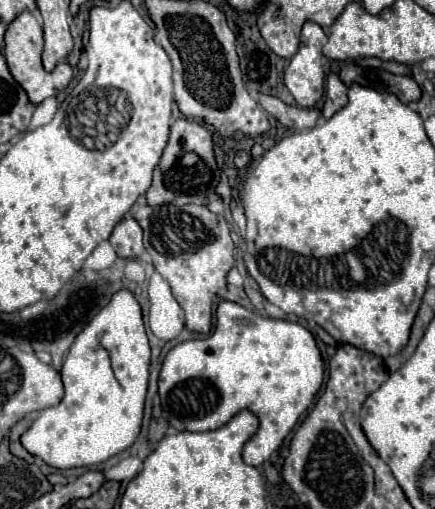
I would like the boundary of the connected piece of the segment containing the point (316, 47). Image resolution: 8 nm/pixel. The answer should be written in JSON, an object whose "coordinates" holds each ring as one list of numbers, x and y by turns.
{"coordinates":[[308,21,302,27,302,45,284,71,284,83,300,107,314,107,324,95,325,78,322,47,326,33]]}

